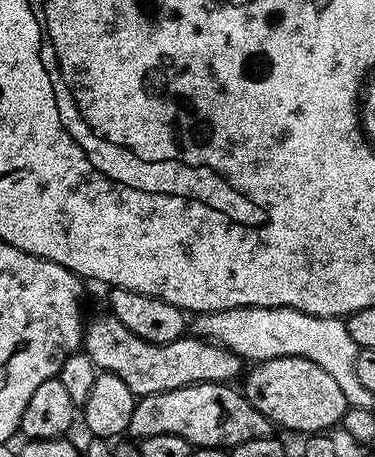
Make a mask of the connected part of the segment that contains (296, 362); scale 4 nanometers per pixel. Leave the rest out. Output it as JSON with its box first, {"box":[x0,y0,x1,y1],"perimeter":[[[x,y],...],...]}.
{"box":[242,357,350,435],"perimeter":[[[283,357],[282,359],[257,361],[243,374],[243,381],[242,392],[244,398],[255,409],[262,411],[262,415],[266,415],[266,419],[270,419],[273,426],[280,428],[281,425],[284,429],[293,429],[294,432],[300,433],[299,435],[332,431],[335,425],[337,428],[343,422],[344,413],[350,407],[346,395],[342,395],[337,381],[334,380],[334,375],[322,371],[322,367],[318,367],[318,363],[314,363],[310,359]]]}

